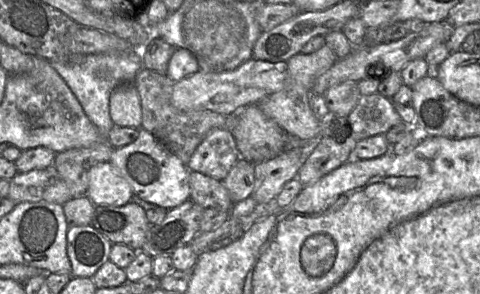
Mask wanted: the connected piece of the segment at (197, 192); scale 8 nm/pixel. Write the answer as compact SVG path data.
M189 172L190 199L204 209L230 211L234 205L223 181L199 172Z

